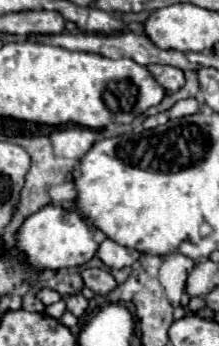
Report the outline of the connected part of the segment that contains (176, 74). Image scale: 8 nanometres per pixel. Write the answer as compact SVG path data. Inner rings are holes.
M149 65L147 69L155 77L155 81L169 93L173 93L185 85L185 77L183 77L181 69L175 69L169 65Z

